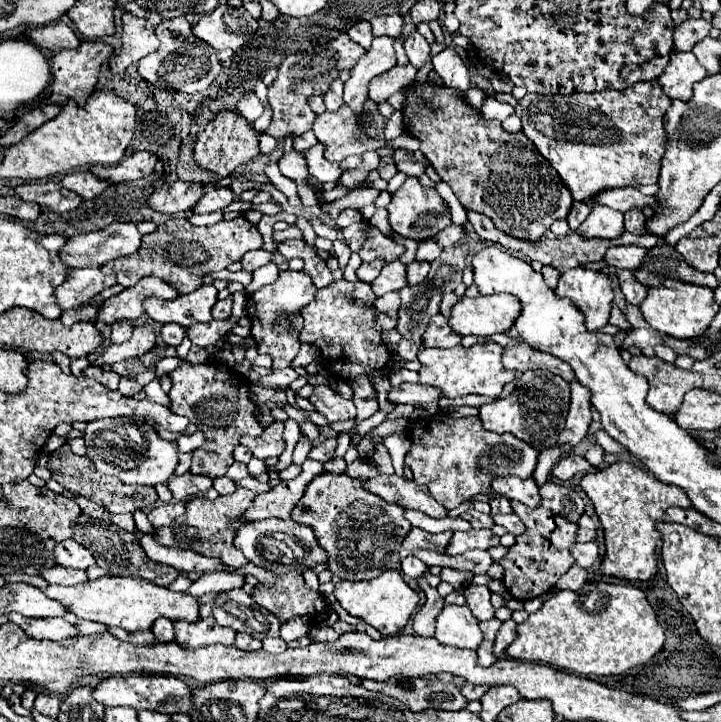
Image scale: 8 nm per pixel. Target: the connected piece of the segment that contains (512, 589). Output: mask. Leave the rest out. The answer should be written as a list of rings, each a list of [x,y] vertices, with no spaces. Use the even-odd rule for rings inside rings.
[[[510,501],[512,511],[524,521],[526,531],[516,537],[516,543],[508,553],[498,561],[504,567],[504,587],[514,599],[528,601],[540,595],[546,595],[554,583],[574,565],[570,547],[576,543],[576,523],[566,521],[564,517],[552,513],[544,507],[528,507],[520,501]]]

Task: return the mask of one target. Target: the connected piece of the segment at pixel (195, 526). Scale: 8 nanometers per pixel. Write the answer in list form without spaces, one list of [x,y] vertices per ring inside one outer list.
[[[238,487],[232,495],[220,495],[216,499],[194,497],[186,503],[184,515],[178,517],[172,525],[156,529],[154,537],[162,545],[170,545],[170,547],[178,547],[178,549],[190,549],[190,551],[202,553],[206,557],[216,557],[230,567],[242,567],[248,561],[244,561],[244,555],[240,551],[236,551],[236,547],[232,543],[236,531],[228,529],[228,523],[230,523],[228,519],[240,517],[252,505],[252,499],[254,499],[254,493],[248,489],[242,489],[242,487]]]

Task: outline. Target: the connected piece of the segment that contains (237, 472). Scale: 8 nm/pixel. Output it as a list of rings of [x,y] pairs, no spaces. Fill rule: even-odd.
[[[232,463],[232,465],[228,467],[228,471],[226,471],[226,477],[228,477],[228,479],[234,479],[234,481],[244,479],[244,477],[248,477],[248,469],[246,469],[246,465],[242,465],[242,463]]]

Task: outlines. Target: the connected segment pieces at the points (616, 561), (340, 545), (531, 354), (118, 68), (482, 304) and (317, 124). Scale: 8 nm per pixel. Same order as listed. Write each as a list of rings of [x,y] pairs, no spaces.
[[[626,461],[614,463],[606,469],[586,473],[580,481],[580,487],[590,497],[594,511],[602,523],[606,553],[602,559],[602,573],[608,577],[618,577],[626,581],[648,581],[658,573],[656,563],[656,545],[662,539],[662,533],[656,529],[658,521],[664,521],[668,507],[690,509],[688,497],[676,487],[668,487],[656,481],[648,471],[638,469]]]
[[[322,473],[308,483],[290,517],[296,523],[314,529],[318,545],[328,553],[328,569],[332,575],[346,581],[374,579],[388,569],[398,571],[400,541],[404,541],[412,527],[400,505],[392,505],[380,501],[380,497],[372,493],[364,493],[360,479],[332,473]]]
[[[526,343],[504,347],[502,365],[504,365],[504,369],[512,369],[516,373],[524,373],[528,369],[542,369],[542,371],[556,373],[566,381],[576,379],[572,373],[572,367],[568,367],[566,361],[560,361],[558,357],[552,357],[550,353],[538,351]]]
[[[132,13],[122,15],[122,49],[120,55],[110,59],[112,73],[124,73],[128,65],[138,63],[144,55],[150,55],[158,49],[154,27],[144,19]]]
[[[476,295],[462,297],[454,307],[448,323],[458,335],[494,335],[512,327],[520,315],[520,301],[512,295]]]
[[[346,105],[334,113],[324,111],[322,115],[316,115],[312,131],[324,145],[324,157],[328,161],[342,161],[348,155],[362,155],[364,151],[376,151],[382,147],[380,141],[372,141],[370,137],[364,137],[364,145],[352,145],[350,135],[356,119],[356,113],[352,113]]]

